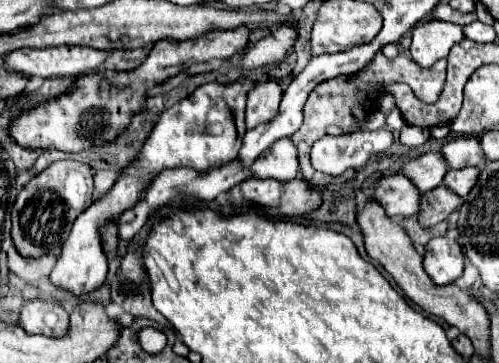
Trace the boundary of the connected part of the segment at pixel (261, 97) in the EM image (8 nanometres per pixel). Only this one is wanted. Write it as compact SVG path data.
M263 80L257 82L251 92L247 94L247 110L245 110L245 122L247 128L255 128L257 124L269 122L273 116L277 116L279 102L281 102L281 86L275 80Z

